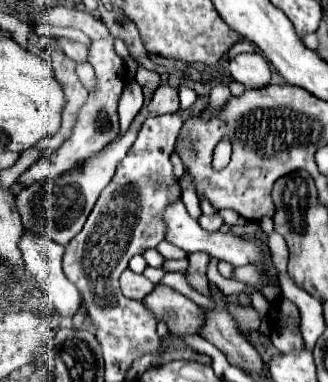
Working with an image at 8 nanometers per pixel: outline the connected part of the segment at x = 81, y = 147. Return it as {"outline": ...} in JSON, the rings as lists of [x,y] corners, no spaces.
{"outline":[[[107,37],[105,41],[95,41],[89,49],[89,63],[95,69],[95,89],[89,93],[85,105],[81,107],[77,121],[73,125],[73,133],[71,137],[51,155],[41,157],[33,167],[29,167],[19,179],[17,183],[23,187],[29,187],[31,183],[39,181],[39,179],[51,179],[57,177],[69,169],[73,169],[81,159],[95,155],[97,151],[101,151],[107,143],[111,143],[117,135],[119,135],[119,115],[117,115],[117,101],[119,101],[119,93],[123,91],[126,81],[126,72],[124,60],[115,53],[113,49],[113,37]]]}

